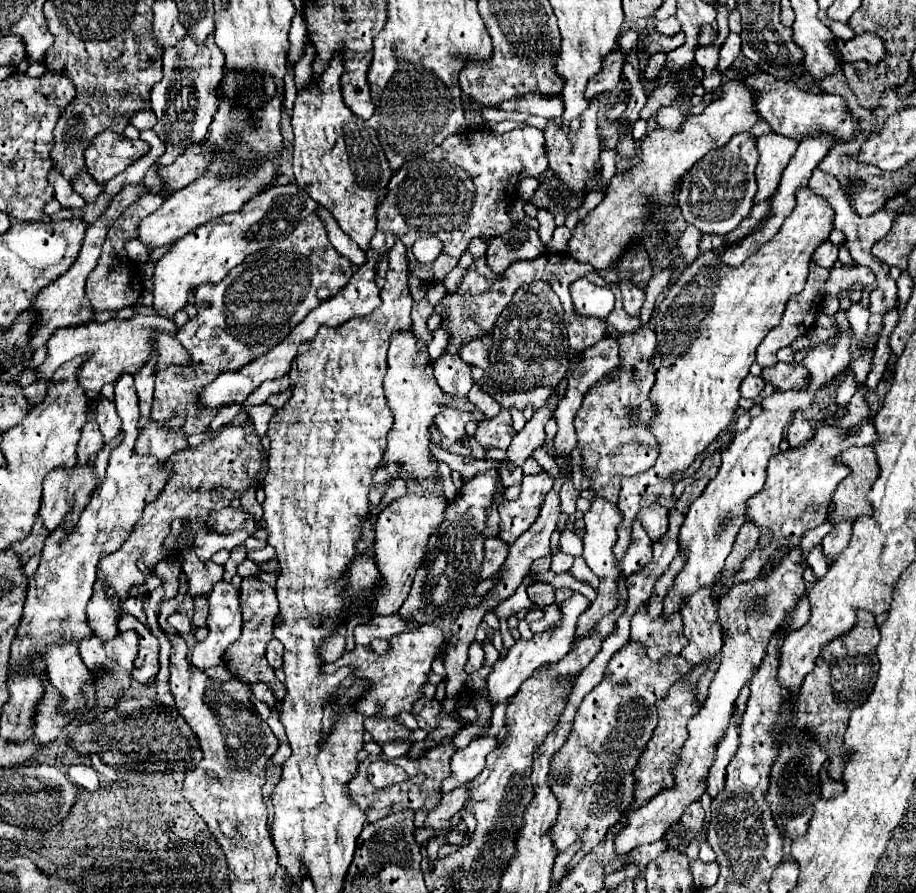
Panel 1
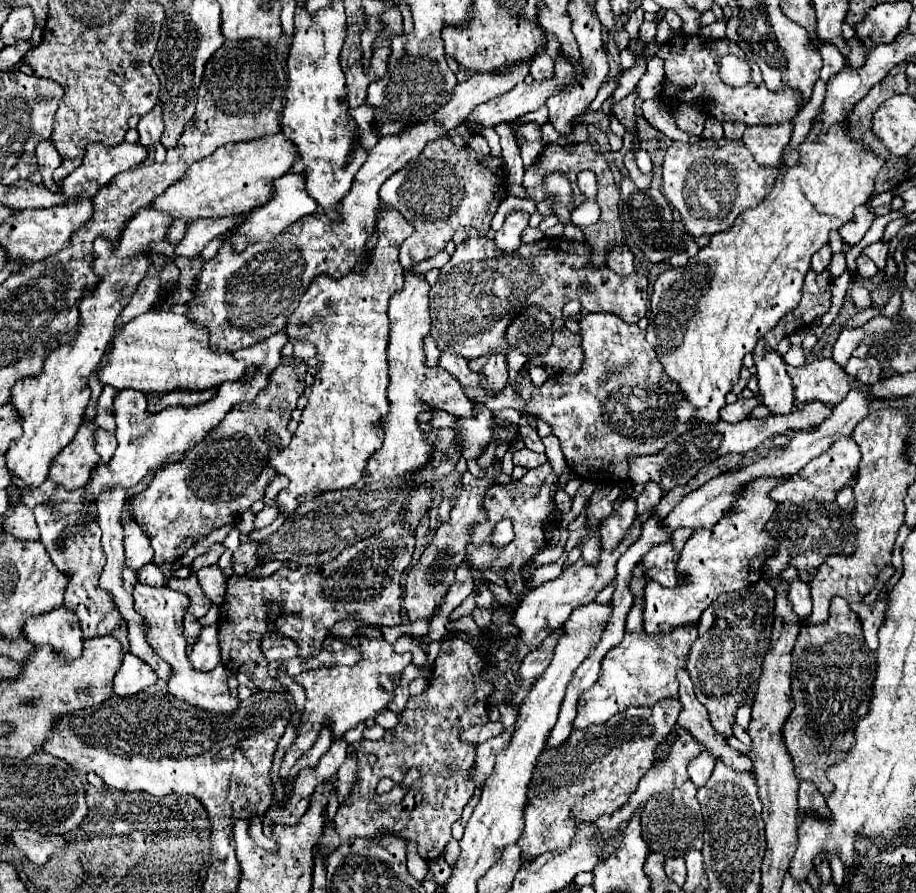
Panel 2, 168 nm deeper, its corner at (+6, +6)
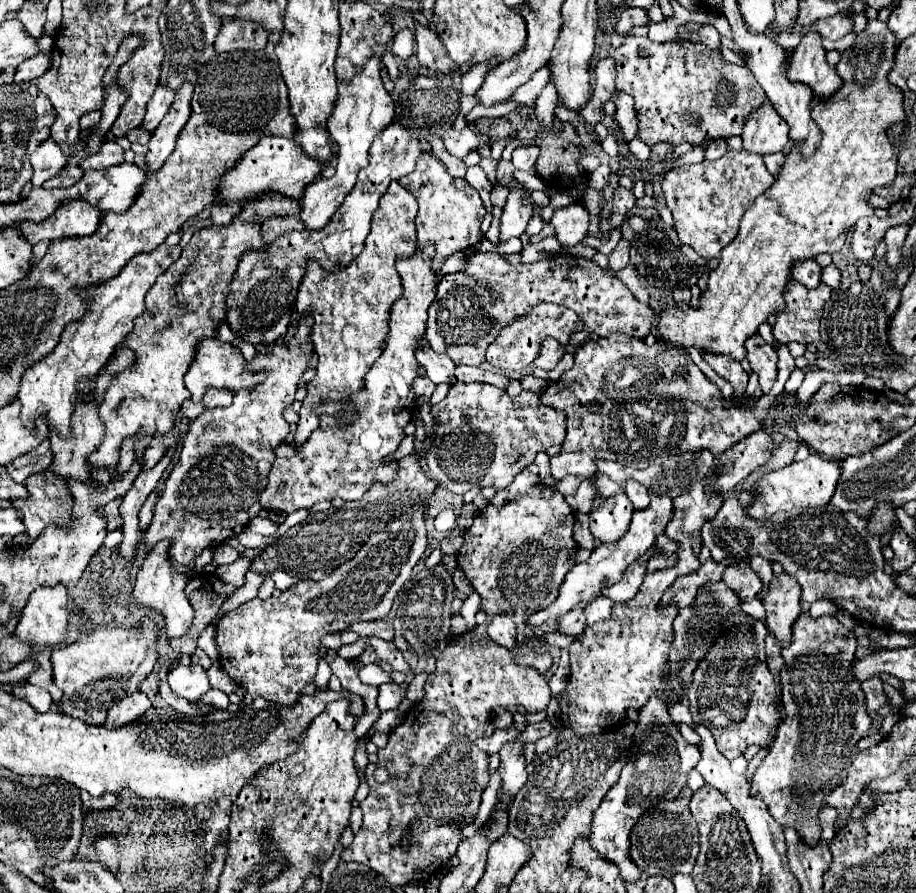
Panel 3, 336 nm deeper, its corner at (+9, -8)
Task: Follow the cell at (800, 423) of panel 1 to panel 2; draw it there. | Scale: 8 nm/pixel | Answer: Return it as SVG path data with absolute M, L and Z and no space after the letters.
M759 338L753 350L753 360L765 406L771 408L773 414L789 414L793 408L793 384L785 370L783 356L769 350L765 338Z

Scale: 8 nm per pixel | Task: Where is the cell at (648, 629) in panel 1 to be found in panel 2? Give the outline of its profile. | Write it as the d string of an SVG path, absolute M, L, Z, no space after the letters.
M763 478L763 480L755 480L755 482L751 482L749 486L747 486L747 490L743 492L743 496L741 498L737 498L737 502L733 502L733 506L731 506L731 514L729 516L723 516L713 528L709 528L709 530L695 530L695 534L689 538L689 542L685 544L685 548L681 550L681 558L679 558L679 562L677 562L677 574L679 574L679 586L675 586L675 588L665 588L665 586L651 586L651 580L649 580L649 586L645 588L645 632L647 634L669 634L669 630L673 630L673 628L677 628L677 626L685 626L685 624L697 624L699 622L699 616L703 614L703 610L719 596L719 594L723 594L723 592L731 592L731 590L743 590L743 588L747 588L747 586L751 586L751 584L755 584L759 578L761 578L761 574L763 574L763 564L765 564L765 560L775 552L775 548L777 548L777 542L773 542L773 538L769 538L767 534L765 534L765 522L771 518L771 514L775 512L775 508L777 508L777 502L773 502L771 498L769 498L769 490L773 488L773 486L777 486L779 482L783 482L783 480L777 480L777 478Z

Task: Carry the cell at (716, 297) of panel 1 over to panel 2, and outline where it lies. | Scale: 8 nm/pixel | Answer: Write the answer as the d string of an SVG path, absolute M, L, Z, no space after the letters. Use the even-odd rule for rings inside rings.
M819 116L813 118L813 126L811 126L811 130L809 130L805 142L797 148L797 152L799 152L799 156L801 156L801 158L799 158L799 164L793 166L793 168L787 168L783 180L775 184L775 188L765 196L765 200L761 200L759 206L753 206L753 208L745 210L745 214L741 214L741 218L737 218L737 222L735 222L729 230L725 230L725 232L721 232L721 234L713 234L713 236L711 236L711 244L709 244L707 248L699 250L699 254L697 254L695 258L689 258L687 266L665 270L665 272L657 278L657 282L655 282L655 286L653 286L647 340L649 340L651 346L655 348L657 358L659 358L659 362L663 364L665 372L669 374L669 378L671 378L673 382L677 382L677 384L681 386L683 394L697 406L697 418L703 420L703 422L719 422L719 410L727 404L727 402L725 402L725 396L731 392L733 384L739 380L739 370L741 370L741 366L743 366L743 356L755 348L759 336L765 336L767 330L773 330L775 324L777 324L783 316L787 316L787 314L799 304L803 278L805 278L807 270L811 268L811 256L813 256L819 248L823 248L823 246L829 242L829 232L831 232L831 230L839 230L847 220L851 220L853 210L855 210L857 206L865 206L865 204L869 204L869 202L873 200L873 196L875 196L875 192L873 192L873 188L875 188L875 176L877 176L877 172L879 172L879 170L883 168L883 164L885 164L885 160L883 160L881 156L873 154L867 146L863 146L863 144L859 144L859 142L853 142L853 140L847 136L847 124L845 124L845 122L835 124L835 126L831 126L829 130L823 130ZM803 192L809 192L811 198L807 198Z

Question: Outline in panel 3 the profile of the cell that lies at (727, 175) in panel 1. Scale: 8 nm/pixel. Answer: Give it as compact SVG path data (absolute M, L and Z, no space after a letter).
M740 150L726 152L722 158L700 164L678 166L666 172L662 192L666 206L674 216L674 228L680 240L696 250L702 258L718 258L720 250L734 240L744 212L754 200L774 184L774 176L766 170L762 156Z

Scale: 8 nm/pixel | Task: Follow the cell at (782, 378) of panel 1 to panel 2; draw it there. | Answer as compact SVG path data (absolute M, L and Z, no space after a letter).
M831 358L815 360L813 364L805 364L799 368L787 366L787 374L793 382L797 404L823 402L823 404L833 408L851 390L861 390L865 394L865 398L877 400L877 396L871 394L871 388L867 384L861 384L859 380L849 376Z

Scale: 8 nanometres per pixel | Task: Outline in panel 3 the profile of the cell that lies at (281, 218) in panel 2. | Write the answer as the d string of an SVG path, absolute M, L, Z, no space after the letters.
M372 56L366 64L362 74L358 74L352 84L338 86L338 102L328 122L328 132L334 136L334 140L340 144L338 150L338 166L336 174L332 178L318 178L316 182L308 184L304 188L304 194L300 198L300 220L304 222L306 230L320 230L328 224L330 216L336 212L336 208L344 202L346 194L354 188L358 172L368 164L368 150L374 138L394 122L394 102L390 94L386 92L382 80L380 80L380 60Z

